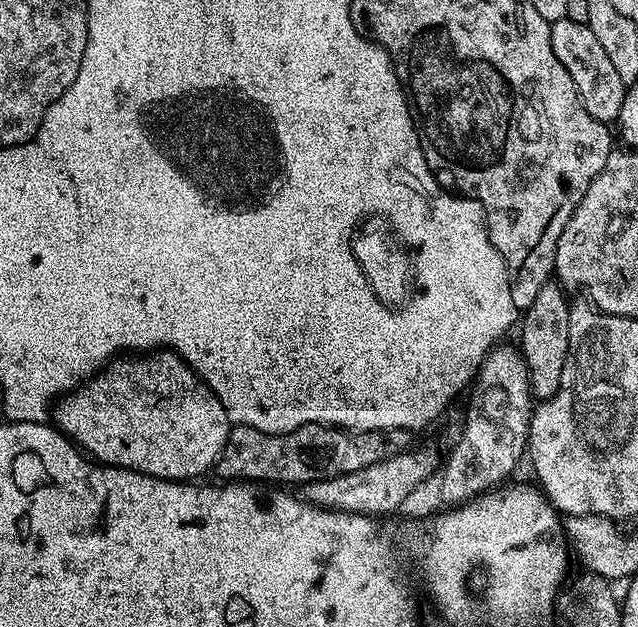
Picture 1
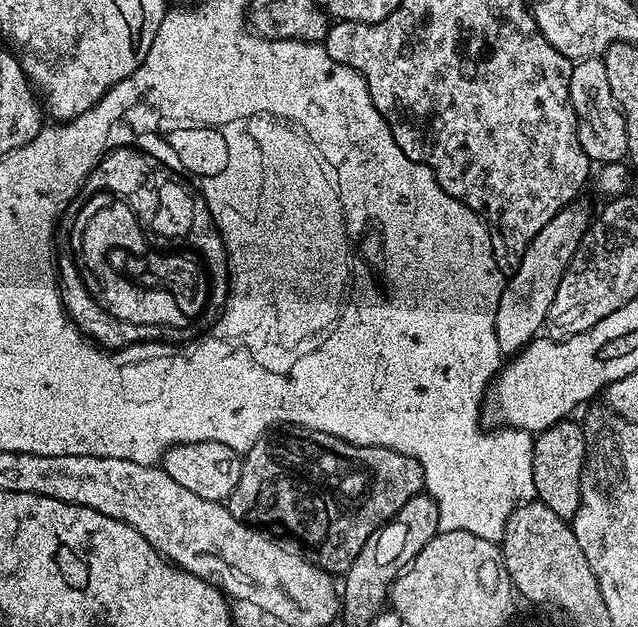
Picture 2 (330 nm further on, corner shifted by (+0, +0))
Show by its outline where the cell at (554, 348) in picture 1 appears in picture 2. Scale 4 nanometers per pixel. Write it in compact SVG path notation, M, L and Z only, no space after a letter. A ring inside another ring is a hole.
M572 418L560 420L539 433L532 441L532 473L536 487L535 499L558 514L558 518L571 521L580 505L580 479L584 469L584 456L588 452L585 429L579 428Z

